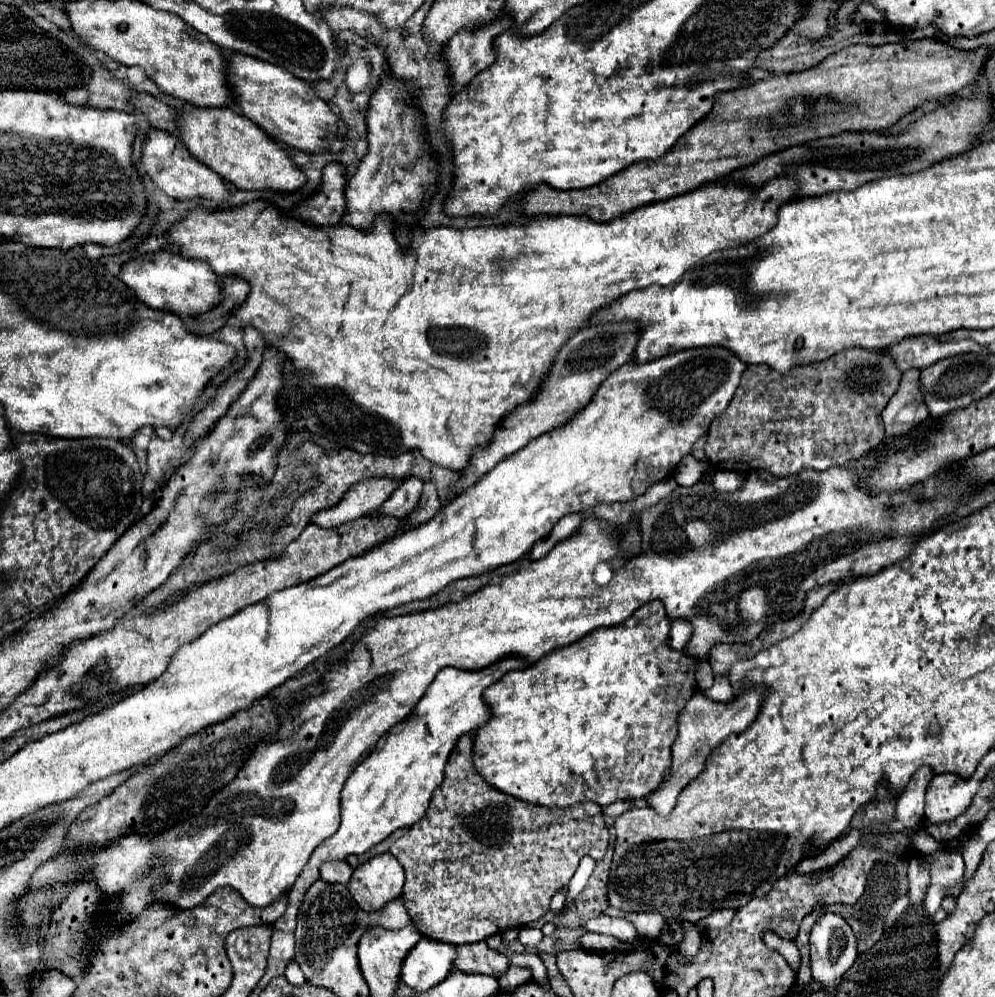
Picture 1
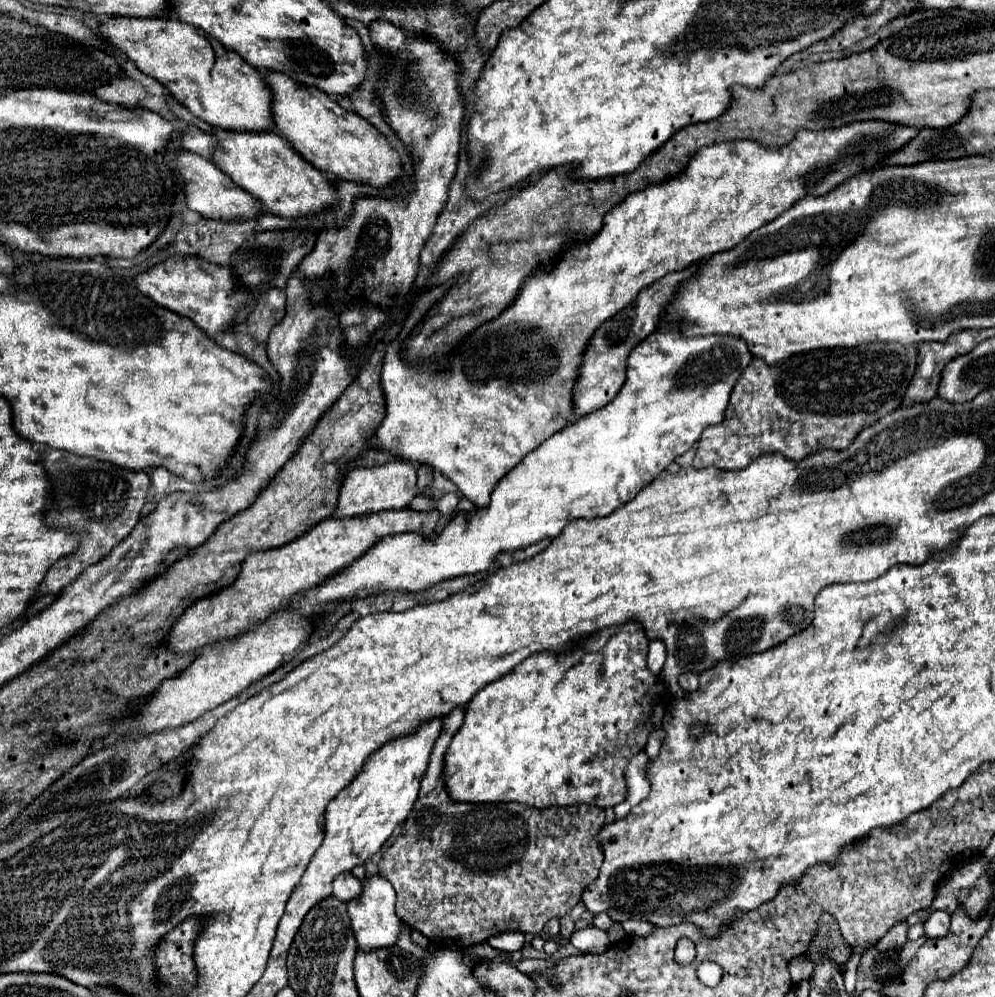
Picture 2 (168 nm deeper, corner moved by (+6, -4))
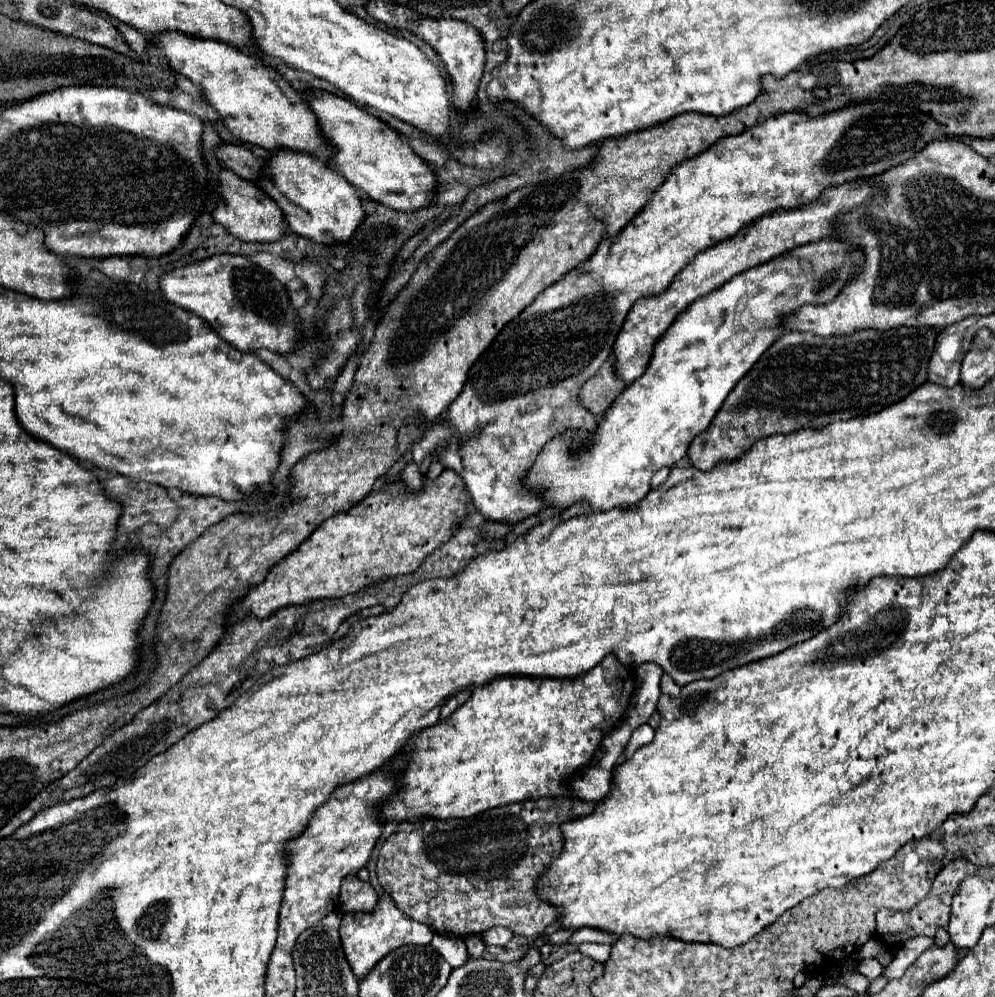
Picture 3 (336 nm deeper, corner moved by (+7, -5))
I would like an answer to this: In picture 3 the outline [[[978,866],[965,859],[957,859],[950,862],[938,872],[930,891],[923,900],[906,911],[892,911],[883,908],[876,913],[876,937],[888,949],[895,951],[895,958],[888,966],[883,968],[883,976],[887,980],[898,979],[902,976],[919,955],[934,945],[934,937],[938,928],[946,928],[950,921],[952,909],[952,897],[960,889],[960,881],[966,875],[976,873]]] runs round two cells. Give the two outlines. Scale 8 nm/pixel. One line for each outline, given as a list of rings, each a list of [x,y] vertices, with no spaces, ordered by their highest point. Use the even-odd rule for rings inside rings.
[[[957,859],[938,872],[927,896],[910,910],[892,911],[883,908],[882,911],[878,911],[876,913],[876,937],[878,940],[888,949],[895,951],[900,945],[919,935],[934,938],[938,928],[947,929],[952,909],[952,897],[960,889],[960,881],[963,881],[966,875],[976,873],[977,869],[978,866],[969,860]]]
[[[919,935],[910,941],[905,942],[905,944],[900,945],[897,950],[895,950],[895,958],[889,963],[888,966],[883,968],[883,976],[887,980],[898,979],[902,976],[915,960],[919,958],[919,955],[927,950],[927,948],[934,945],[934,938],[925,937]]]

